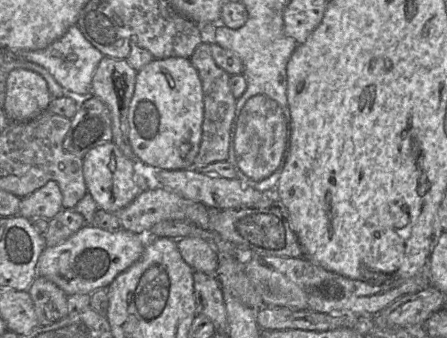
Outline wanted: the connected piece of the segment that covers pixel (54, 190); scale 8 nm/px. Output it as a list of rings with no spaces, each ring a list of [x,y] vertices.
[[[49,181],[28,196],[20,198],[19,214],[27,219],[44,217],[51,219],[62,209],[62,194],[54,181]]]

